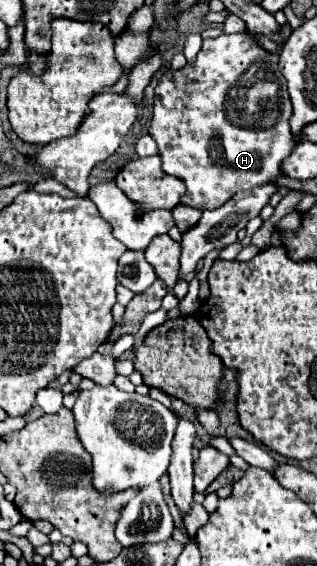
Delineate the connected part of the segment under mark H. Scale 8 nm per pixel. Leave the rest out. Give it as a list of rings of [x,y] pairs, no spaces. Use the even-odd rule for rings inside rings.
[[[243,33],[219,35],[217,39],[205,39],[201,51],[193,63],[187,63],[179,71],[165,71],[157,89],[153,119],[149,135],[155,139],[161,157],[161,169],[167,175],[175,175],[187,187],[181,195],[181,203],[197,209],[217,209],[233,193],[279,181],[281,161],[289,157],[289,149],[295,147],[289,129],[291,101],[285,89],[285,77],[279,71],[279,55],[261,49],[257,41]]]

